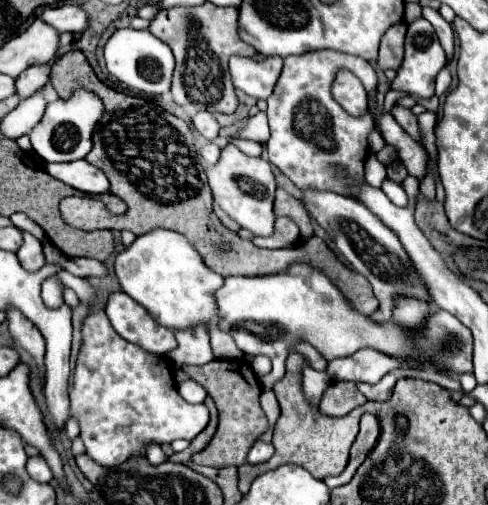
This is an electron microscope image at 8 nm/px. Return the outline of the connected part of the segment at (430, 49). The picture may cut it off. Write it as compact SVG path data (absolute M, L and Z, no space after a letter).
M418 18L412 24L408 24L406 42L404 42L404 60L396 72L396 78L392 80L392 88L402 90L406 94L430 98L434 94L434 78L444 68L444 64L446 64L446 54L444 54L440 42L436 38L432 24L424 18Z

